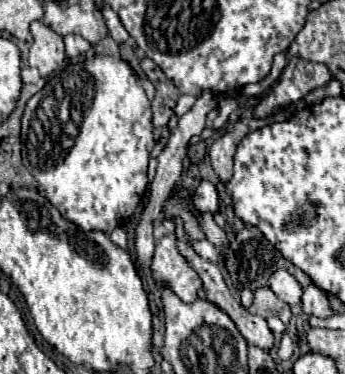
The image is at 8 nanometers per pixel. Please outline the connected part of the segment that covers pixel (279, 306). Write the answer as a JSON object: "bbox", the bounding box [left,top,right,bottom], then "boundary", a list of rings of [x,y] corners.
{"bbox":[249,286,291,324],"boundary":[[[263,286],[263,288],[259,288],[255,292],[255,300],[253,300],[249,312],[251,314],[257,314],[257,316],[263,316],[263,318],[277,316],[285,324],[291,318],[291,308],[285,302],[279,302],[279,298],[275,298],[275,294],[271,294],[271,288],[269,286]]]}

